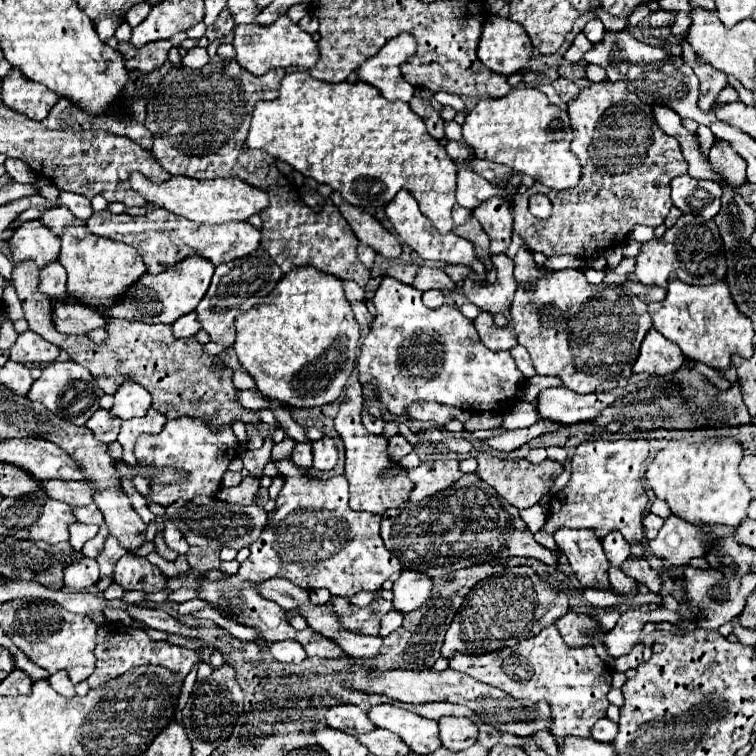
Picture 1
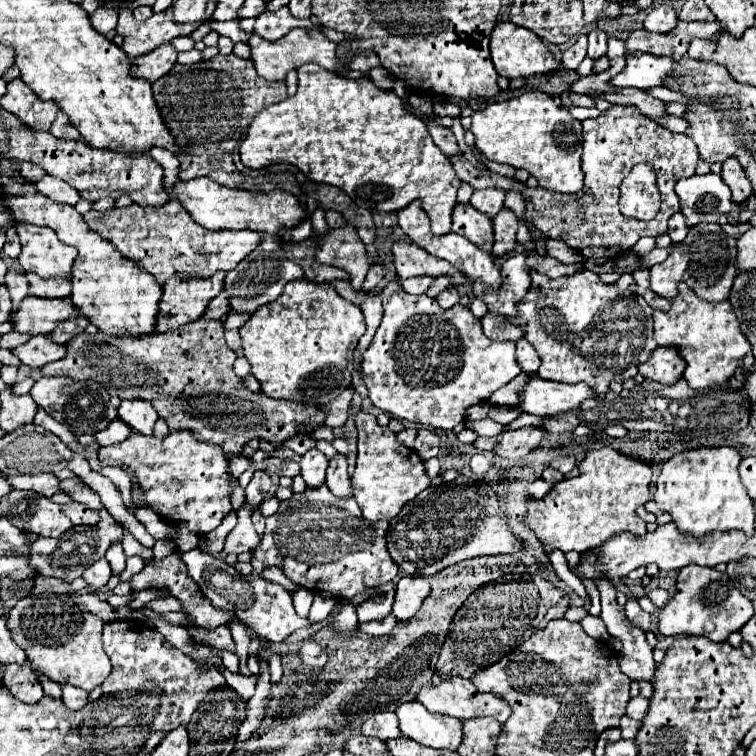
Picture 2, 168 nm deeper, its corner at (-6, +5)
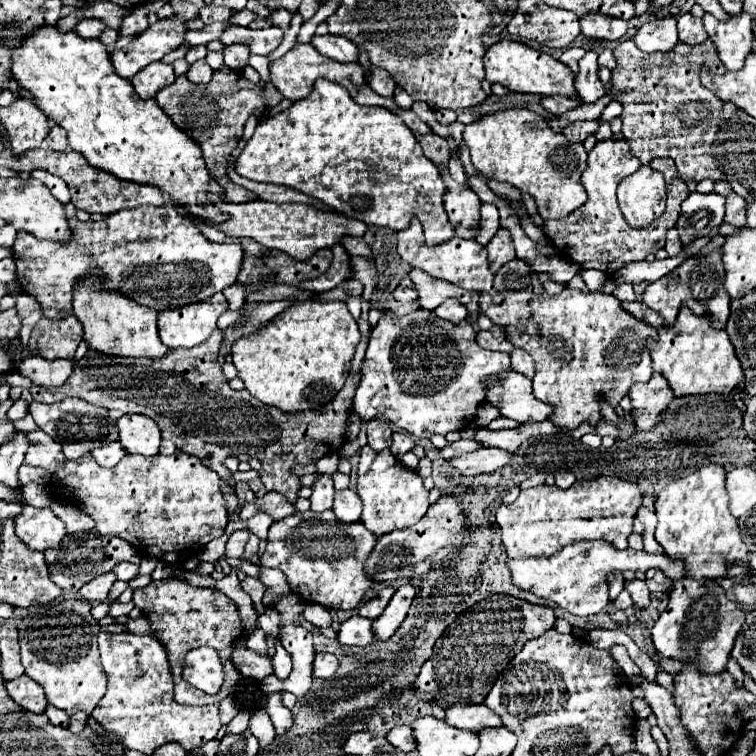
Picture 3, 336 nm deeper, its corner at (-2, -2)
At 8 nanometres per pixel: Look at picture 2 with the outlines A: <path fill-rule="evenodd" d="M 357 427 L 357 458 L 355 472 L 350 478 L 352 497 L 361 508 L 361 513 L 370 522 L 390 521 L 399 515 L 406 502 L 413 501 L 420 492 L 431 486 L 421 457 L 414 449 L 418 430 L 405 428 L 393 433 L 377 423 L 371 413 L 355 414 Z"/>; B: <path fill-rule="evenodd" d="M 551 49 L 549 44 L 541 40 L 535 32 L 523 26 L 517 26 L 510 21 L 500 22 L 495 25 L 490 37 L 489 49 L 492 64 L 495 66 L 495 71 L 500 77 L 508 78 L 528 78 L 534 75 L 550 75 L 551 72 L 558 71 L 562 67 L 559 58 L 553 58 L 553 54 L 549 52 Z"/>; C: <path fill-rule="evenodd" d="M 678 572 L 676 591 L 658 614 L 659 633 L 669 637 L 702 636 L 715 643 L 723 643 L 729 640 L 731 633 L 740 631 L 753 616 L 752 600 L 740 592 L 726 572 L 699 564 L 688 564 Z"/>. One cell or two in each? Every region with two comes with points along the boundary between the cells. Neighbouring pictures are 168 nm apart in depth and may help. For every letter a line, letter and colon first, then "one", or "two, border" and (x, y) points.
A: two, border (396, 433), (395, 436), (400, 442), (413, 449)
B: one
C: one

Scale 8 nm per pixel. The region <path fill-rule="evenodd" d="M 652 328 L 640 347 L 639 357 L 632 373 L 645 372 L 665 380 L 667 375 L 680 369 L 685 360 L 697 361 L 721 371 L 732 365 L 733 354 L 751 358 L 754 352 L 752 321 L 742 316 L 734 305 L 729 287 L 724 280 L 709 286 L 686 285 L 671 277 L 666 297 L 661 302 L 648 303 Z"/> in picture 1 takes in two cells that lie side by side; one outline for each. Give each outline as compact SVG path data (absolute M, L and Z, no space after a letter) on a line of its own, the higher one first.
M671 277L666 297L661 302L648 303L652 328L662 337L678 345L685 360L697 361L721 371L732 365L733 354L751 358L754 352L752 321L742 316L734 305L729 287L724 280L709 286L686 285Z
M654 328L647 332L640 347L639 357L632 367L632 373L645 372L651 377L665 380L667 375L680 369L685 363L685 356L669 339L662 337Z

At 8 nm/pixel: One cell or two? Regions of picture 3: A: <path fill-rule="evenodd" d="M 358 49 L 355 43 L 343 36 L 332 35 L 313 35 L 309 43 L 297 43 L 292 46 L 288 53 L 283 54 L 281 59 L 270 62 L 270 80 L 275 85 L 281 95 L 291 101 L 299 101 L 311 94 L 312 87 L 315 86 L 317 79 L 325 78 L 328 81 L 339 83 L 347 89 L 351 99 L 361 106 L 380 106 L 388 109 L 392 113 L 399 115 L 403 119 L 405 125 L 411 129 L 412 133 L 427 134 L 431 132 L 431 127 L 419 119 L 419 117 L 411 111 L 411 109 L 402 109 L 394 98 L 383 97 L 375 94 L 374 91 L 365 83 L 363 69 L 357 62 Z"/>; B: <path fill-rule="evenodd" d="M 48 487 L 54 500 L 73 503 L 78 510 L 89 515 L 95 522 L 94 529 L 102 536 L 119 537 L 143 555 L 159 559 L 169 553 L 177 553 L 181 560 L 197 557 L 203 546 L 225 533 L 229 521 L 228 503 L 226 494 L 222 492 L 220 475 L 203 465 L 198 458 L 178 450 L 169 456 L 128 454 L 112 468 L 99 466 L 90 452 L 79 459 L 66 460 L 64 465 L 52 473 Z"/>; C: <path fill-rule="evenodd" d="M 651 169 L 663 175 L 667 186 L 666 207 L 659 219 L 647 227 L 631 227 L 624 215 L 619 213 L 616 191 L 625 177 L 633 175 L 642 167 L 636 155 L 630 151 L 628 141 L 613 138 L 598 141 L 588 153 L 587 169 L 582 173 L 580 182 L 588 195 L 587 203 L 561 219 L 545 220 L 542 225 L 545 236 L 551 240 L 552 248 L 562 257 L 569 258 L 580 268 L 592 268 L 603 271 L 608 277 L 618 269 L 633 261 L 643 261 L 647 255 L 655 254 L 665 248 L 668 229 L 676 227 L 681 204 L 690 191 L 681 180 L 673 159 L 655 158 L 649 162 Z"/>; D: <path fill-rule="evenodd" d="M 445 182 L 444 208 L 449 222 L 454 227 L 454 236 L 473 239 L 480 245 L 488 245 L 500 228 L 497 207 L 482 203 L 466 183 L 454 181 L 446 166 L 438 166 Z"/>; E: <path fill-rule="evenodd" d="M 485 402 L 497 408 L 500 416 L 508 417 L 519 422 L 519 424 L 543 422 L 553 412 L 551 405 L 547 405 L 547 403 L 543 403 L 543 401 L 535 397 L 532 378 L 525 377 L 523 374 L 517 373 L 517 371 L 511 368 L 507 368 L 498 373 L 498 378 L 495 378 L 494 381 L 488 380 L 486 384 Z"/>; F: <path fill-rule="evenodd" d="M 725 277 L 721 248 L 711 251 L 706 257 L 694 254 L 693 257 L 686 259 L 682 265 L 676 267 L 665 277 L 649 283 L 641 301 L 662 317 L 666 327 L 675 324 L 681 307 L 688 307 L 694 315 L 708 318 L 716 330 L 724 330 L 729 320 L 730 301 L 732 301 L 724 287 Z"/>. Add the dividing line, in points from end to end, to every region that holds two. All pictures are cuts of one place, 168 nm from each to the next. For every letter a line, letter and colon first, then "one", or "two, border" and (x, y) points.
A: two, border (311, 42), (310, 44), (320, 54), (335, 61), (356, 62)
B: one
C: one
D: two, border (482, 203), (479, 207), (479, 223), (478, 230), (474, 236), (475, 239)
E: one
F: one

